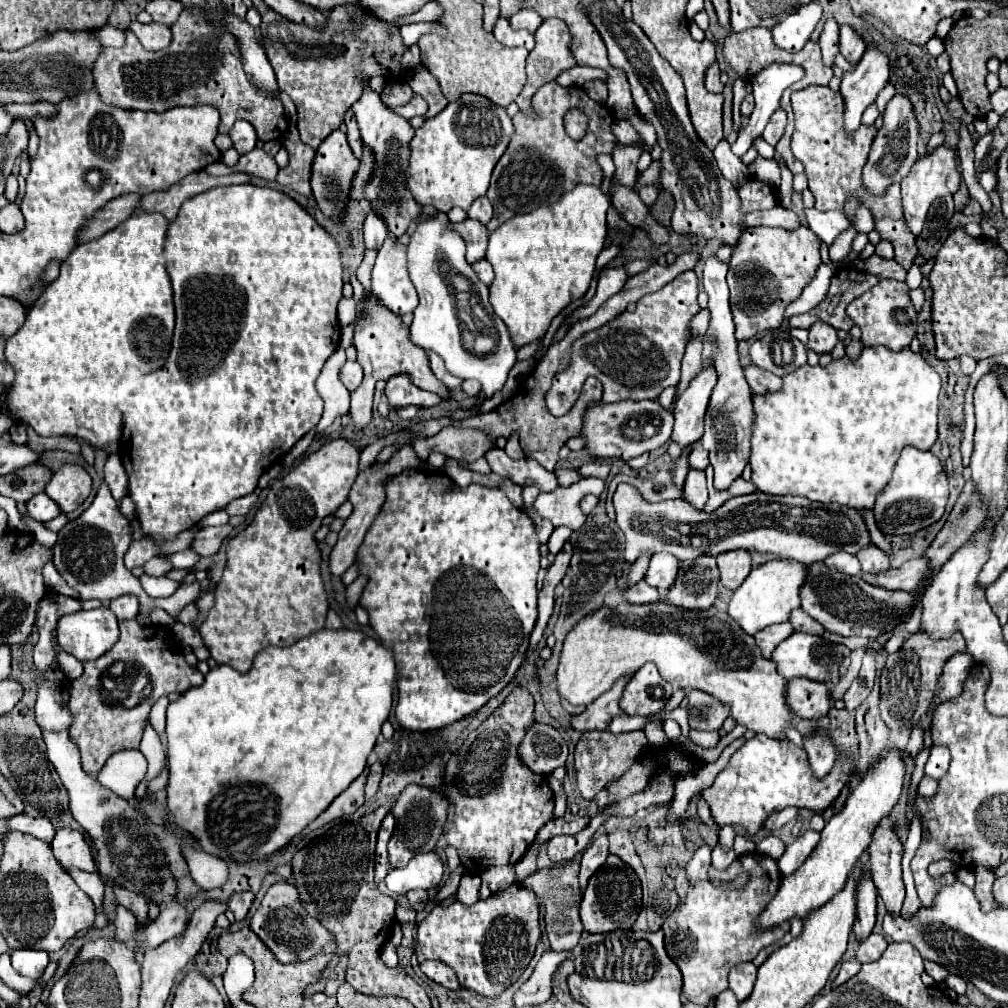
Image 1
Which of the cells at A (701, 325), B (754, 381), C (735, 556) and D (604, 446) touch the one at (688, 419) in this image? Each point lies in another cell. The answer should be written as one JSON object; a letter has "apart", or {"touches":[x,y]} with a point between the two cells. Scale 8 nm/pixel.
{"A":"apart","B":"apart","C":"apart","D":{"touches":[673,423]}}

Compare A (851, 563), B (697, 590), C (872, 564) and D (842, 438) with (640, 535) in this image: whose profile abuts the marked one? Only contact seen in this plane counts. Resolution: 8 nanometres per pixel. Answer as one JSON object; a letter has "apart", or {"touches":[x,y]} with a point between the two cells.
{"A":{"touches":[838,550]},"B":{"touches":[697,557]},"C":{"touches":[861,547]},"D":{"touches":[808,498]}}

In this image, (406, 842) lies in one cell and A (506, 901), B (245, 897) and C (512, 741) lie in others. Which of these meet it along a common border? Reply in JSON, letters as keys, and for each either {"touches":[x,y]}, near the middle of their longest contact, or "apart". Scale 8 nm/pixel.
{"A":"apart","B":"apart","C":{"touches":[448,803]}}

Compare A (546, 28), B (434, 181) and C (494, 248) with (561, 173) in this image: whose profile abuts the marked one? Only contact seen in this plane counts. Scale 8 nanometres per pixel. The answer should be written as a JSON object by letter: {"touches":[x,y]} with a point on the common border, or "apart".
{"A":{"touches":[532,96]},"B":{"touches":[501,156]},"C":{"touches":[545,204]}}

